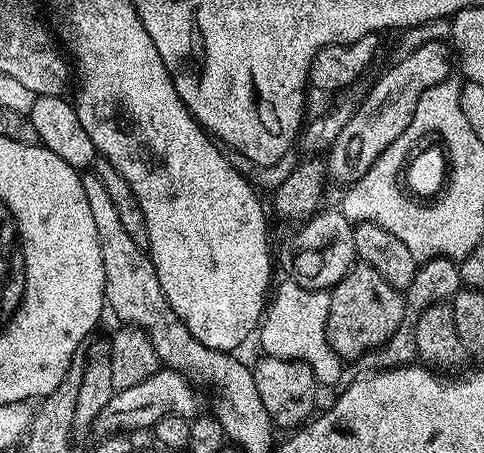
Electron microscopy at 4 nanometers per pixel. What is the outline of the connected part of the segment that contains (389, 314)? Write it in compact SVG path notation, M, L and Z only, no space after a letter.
M359 262L330 289L330 310L326 318L326 334L330 346L345 362L355 362L360 356L382 346L398 330L404 317L404 297L401 289L390 286L378 270Z

